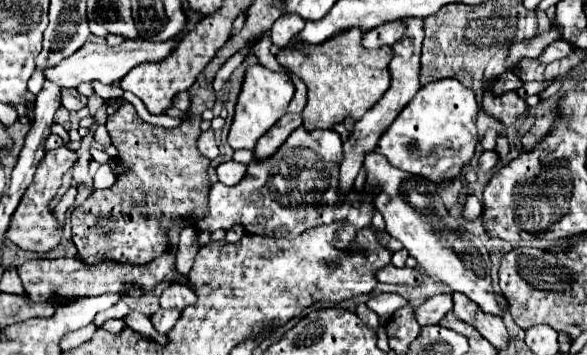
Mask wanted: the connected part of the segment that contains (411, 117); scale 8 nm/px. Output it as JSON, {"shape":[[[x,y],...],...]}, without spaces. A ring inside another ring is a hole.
{"shape":[[[435,80],[427,86],[423,86],[417,96],[401,110],[401,114],[395,118],[395,122],[383,132],[383,136],[377,142],[375,152],[383,154],[391,166],[401,168],[409,174],[429,178],[431,182],[441,182],[447,178],[459,176],[463,166],[473,158],[475,146],[479,142],[477,136],[477,114],[479,114],[479,104],[475,98],[475,92],[471,88],[465,88],[459,80]]]}

